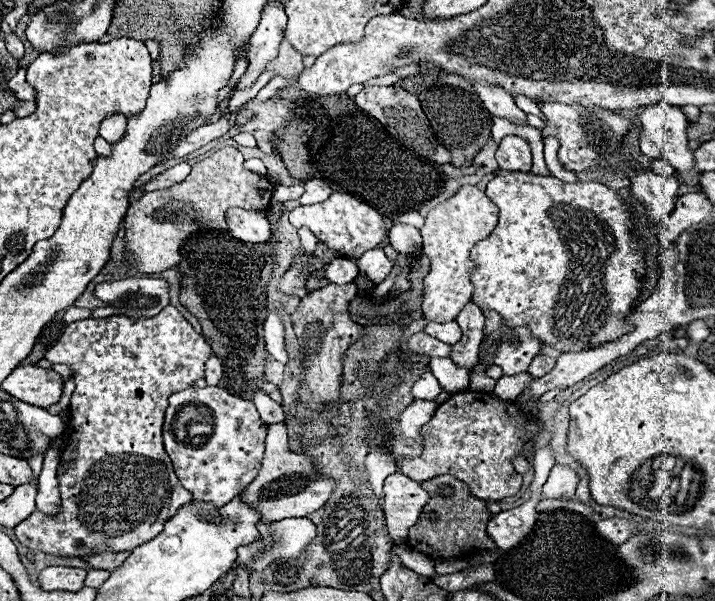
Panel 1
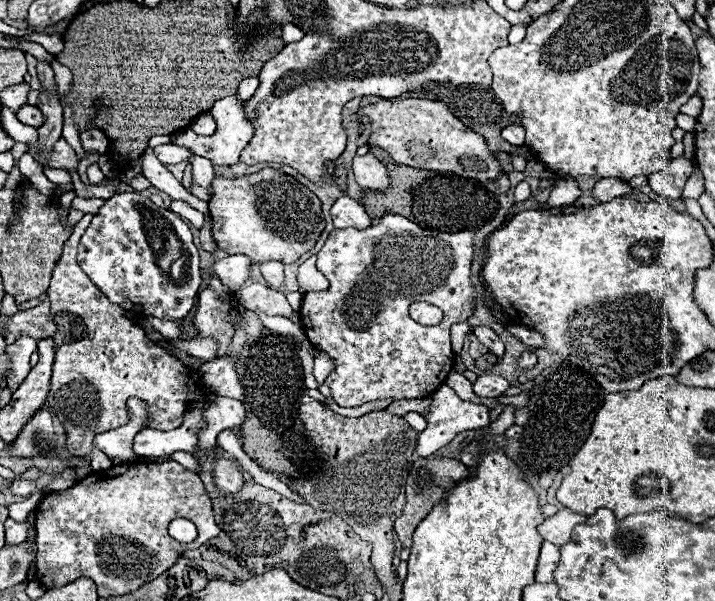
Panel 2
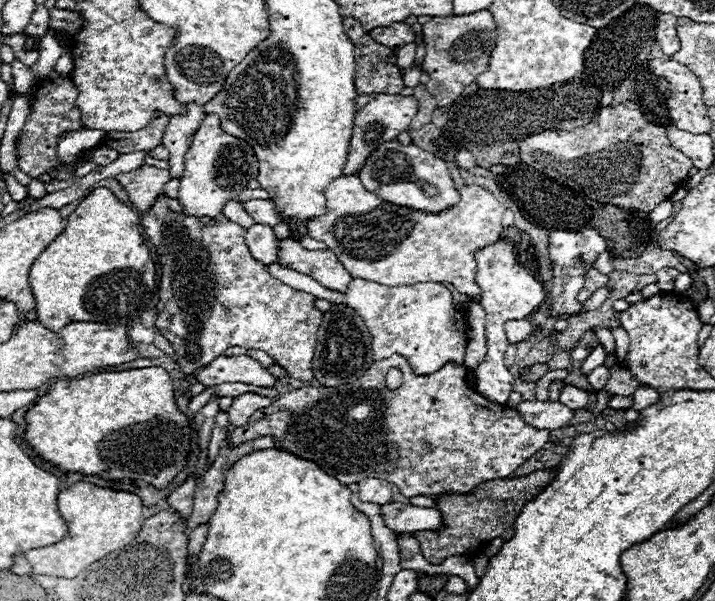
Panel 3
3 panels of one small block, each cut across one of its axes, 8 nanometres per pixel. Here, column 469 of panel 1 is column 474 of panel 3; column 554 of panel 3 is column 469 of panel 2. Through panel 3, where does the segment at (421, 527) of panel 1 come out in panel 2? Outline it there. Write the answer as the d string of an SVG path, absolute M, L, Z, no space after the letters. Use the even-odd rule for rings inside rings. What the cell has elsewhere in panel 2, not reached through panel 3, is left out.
M418 458L412 464L406 480L406 506L402 516L394 522L394 530L402 548L412 546L412 532L416 530L416 524L420 524L420 520L424 520L424 516L428 516L428 512L444 498L444 492L448 492L448 488L452 488L458 480L464 480L468 476L470 470L462 462L452 458Z

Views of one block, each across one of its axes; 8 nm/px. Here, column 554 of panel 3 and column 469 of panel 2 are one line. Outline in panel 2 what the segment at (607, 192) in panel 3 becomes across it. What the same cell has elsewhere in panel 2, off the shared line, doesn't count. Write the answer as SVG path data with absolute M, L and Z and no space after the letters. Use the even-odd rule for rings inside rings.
M420 98L382 99L378 104L360 108L358 116L370 118L368 144L386 150L396 160L396 164L440 174L456 174L460 178L480 182L496 180L502 174L496 154L490 152L488 144L484 148L484 138L464 128L464 124L460 124L460 120L442 102Z

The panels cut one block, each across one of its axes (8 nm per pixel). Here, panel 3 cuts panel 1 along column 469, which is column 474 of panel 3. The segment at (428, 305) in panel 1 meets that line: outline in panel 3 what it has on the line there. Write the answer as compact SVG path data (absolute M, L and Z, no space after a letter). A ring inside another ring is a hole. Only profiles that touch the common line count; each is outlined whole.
M340 176L338 180L330 182L328 188L326 188L326 192L324 192L324 196L326 196L326 208L328 208L328 212L326 212L324 216L318 216L318 218L310 220L310 224L308 224L308 234L314 236L314 238L318 238L318 240L322 240L322 242L338 256L338 260L340 260L342 266L350 272L350 276L354 276L354 278L364 278L364 280L378 282L378 284L386 284L386 286L402 286L402 284L416 284L416 282L448 282L448 284L452 284L460 294L470 296L472 302L480 302L482 290L480 290L480 286L476 284L476 258L474 258L474 256L476 256L478 250L482 250L482 248L494 244L494 240L500 238L500 234L502 234L502 224L500 224L500 222L502 222L502 214L504 214L504 208L492 198L492 194L490 194L488 190L484 190L484 188L480 188L480 186L464 186L464 188L460 190L460 202L458 202L454 208L448 208L446 212L438 212L438 214L430 214L430 212L422 212L422 210L402 208L402 206L398 206L398 204L390 204L390 202L378 198L374 192L368 192L368 190L360 184L360 180L358 180L356 176Z

